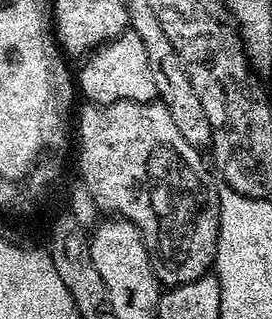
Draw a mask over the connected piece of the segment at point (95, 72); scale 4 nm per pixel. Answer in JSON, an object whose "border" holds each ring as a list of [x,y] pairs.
{"border":[[[126,30],[121,36],[106,41],[81,64],[84,65],[80,68],[80,80],[78,76],[78,92],[80,88],[81,94],[85,96],[83,98],[85,101],[93,104],[109,104],[110,102],[129,100],[130,102],[146,102],[150,104],[157,99],[158,82],[154,82],[156,71],[154,66],[150,66],[150,57],[146,54],[146,46],[143,44],[142,38],[138,38],[138,34],[134,31]]]}

